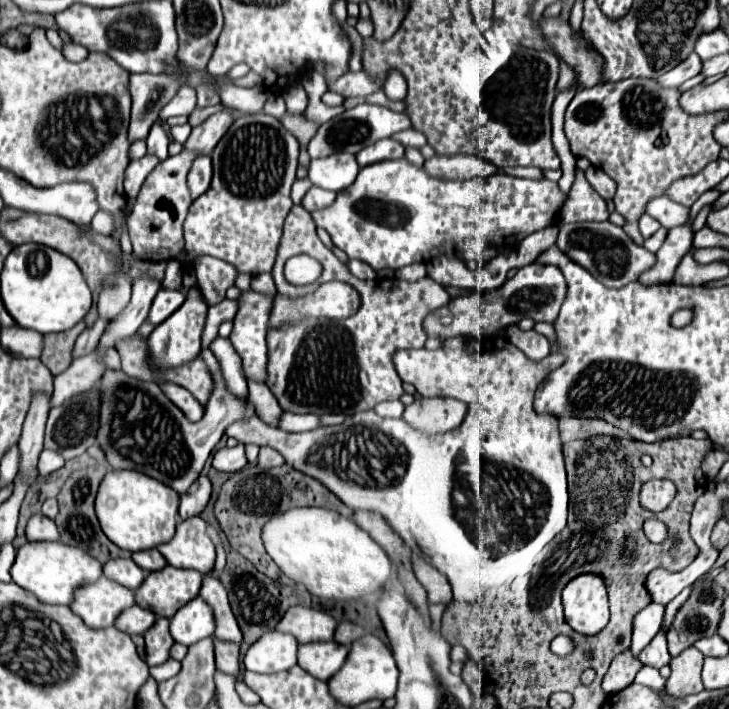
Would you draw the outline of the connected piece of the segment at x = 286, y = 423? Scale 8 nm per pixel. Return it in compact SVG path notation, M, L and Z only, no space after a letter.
M283 412L279 416L279 424L277 428L285 430L285 432L307 432L321 426L319 418L313 414L293 414L293 412Z

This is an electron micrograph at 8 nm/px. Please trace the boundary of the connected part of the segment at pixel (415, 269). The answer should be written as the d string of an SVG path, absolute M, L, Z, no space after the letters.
M409 264L409 266L403 266L401 270L397 270L395 276L401 280L407 280L407 282L415 282L415 280L425 278L427 272L425 272L423 264Z

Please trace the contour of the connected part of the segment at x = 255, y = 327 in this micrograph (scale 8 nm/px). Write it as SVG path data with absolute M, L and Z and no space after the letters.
M249 288L249 290L241 292L237 302L239 302L239 308L235 314L235 324L233 324L233 332L231 332L229 340L243 360L245 378L265 384L267 382L267 342L265 342L265 336L267 336L269 314L273 310L273 296L265 296L261 292L255 292L253 288Z

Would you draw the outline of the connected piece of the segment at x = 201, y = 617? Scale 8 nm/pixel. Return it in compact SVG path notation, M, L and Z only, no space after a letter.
M199 596L193 598L193 602L187 602L187 606L181 606L181 610L177 610L177 614L171 618L171 636L175 642L185 646L213 636L213 632L213 612Z

